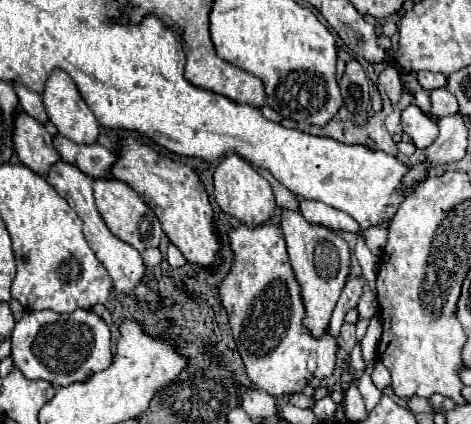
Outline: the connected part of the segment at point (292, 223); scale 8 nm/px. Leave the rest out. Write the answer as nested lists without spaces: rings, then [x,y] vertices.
[[[291,209],[281,211],[281,229],[287,239],[289,261],[301,285],[301,295],[307,309],[305,327],[309,327],[313,335],[321,335],[321,331],[325,331],[325,327],[329,325],[335,303],[349,277],[349,263],[351,263],[349,245],[333,229],[327,229],[323,225],[313,225],[305,221],[305,217],[299,211],[291,211]]]

